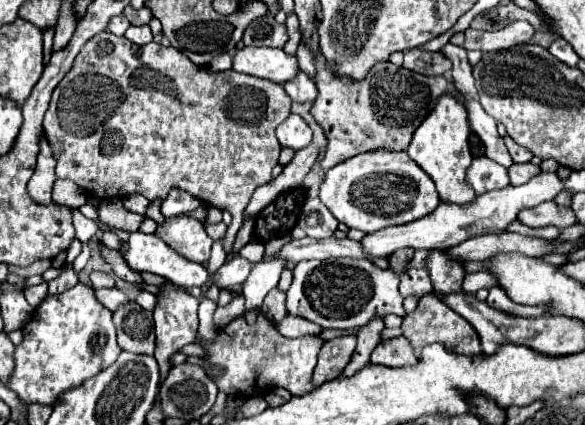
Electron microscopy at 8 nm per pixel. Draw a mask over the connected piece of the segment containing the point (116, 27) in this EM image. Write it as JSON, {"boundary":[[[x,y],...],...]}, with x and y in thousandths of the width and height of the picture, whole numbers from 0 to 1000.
{"boundary":[[[195,38],[191,47],[188,47],[188,61],[185,61],[185,71],[191,75],[191,80],[198,80],[198,85],[209,85],[212,75],[215,75],[215,66],[222,61],[222,52],[219,52],[219,42],[215,38]]]}

